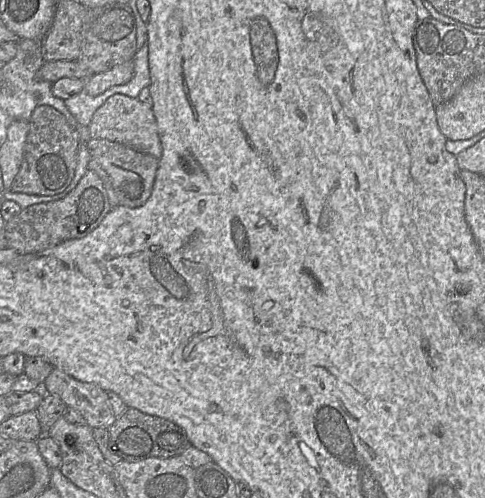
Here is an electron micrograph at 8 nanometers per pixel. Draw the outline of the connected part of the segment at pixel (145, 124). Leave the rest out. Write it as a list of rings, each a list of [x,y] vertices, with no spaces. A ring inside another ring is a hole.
[[[115,94],[94,113],[88,125],[92,139],[107,139],[132,147],[133,149],[150,154],[160,160],[162,144],[158,134],[156,119],[152,107],[123,94]]]

